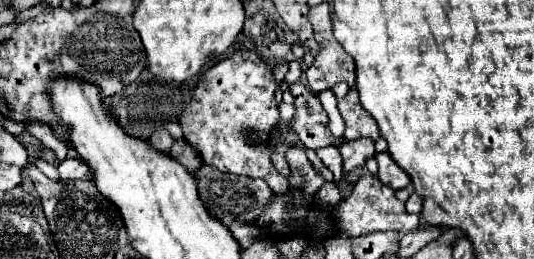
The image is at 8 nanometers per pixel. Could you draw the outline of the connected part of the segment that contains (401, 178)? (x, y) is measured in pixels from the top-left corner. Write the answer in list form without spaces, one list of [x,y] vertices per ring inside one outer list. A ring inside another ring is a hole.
[[[376,153],[376,161],[378,161],[378,167],[380,167],[380,169],[378,169],[378,179],[380,179],[384,185],[392,187],[394,191],[410,187],[410,177],[408,177],[408,173],[406,173],[404,169],[400,169],[388,153]]]

